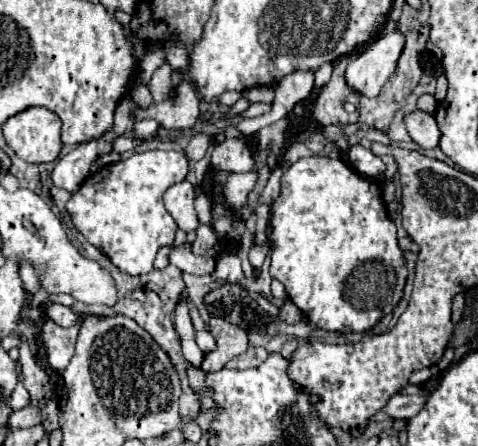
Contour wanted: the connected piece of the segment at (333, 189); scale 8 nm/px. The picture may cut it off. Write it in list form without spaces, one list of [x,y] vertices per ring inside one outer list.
[[[310,156],[310,158],[300,158],[298,162],[294,162],[284,174],[282,174],[282,190],[280,196],[272,202],[270,206],[270,244],[272,244],[272,264],[270,264],[270,276],[280,280],[288,292],[288,298],[306,314],[306,318],[316,324],[322,330],[328,332],[358,332],[364,334],[366,330],[372,330],[380,318],[384,318],[386,314],[392,314],[392,310],[398,306],[398,302],[404,296],[404,286],[406,286],[406,278],[408,278],[408,268],[406,268],[406,260],[404,260],[404,252],[398,246],[398,238],[396,238],[396,224],[392,220],[388,220],[386,214],[386,204],[382,200],[382,190],[380,184],[372,178],[360,176],[358,172],[354,172],[346,162],[342,160],[332,160],[326,156]]]

